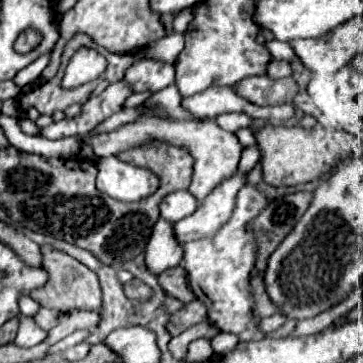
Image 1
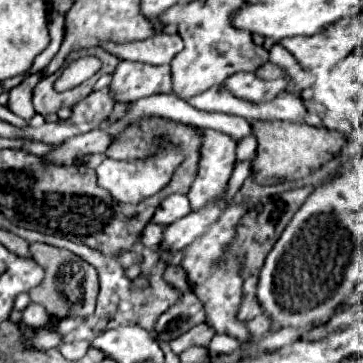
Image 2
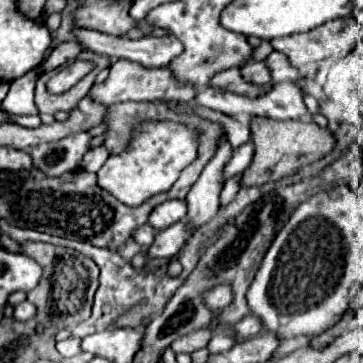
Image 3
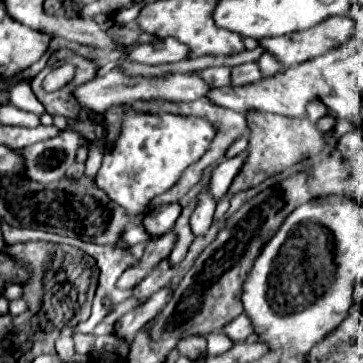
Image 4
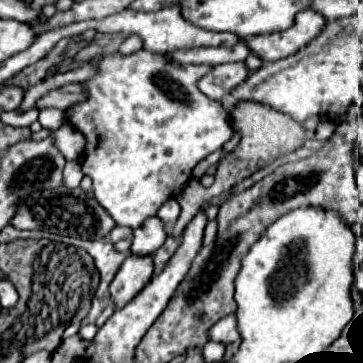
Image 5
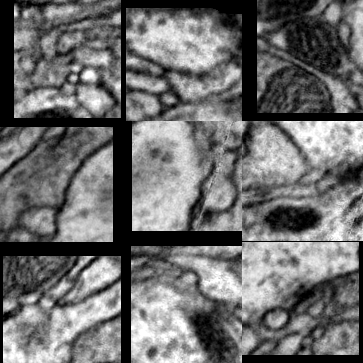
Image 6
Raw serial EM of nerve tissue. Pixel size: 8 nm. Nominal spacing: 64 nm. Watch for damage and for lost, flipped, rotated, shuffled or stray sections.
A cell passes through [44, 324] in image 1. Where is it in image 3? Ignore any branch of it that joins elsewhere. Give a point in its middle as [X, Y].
[24, 311]

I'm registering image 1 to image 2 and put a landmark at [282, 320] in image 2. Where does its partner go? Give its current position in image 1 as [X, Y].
[282, 320]

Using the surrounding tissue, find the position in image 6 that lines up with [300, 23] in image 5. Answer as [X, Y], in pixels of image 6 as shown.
[228, 78]

